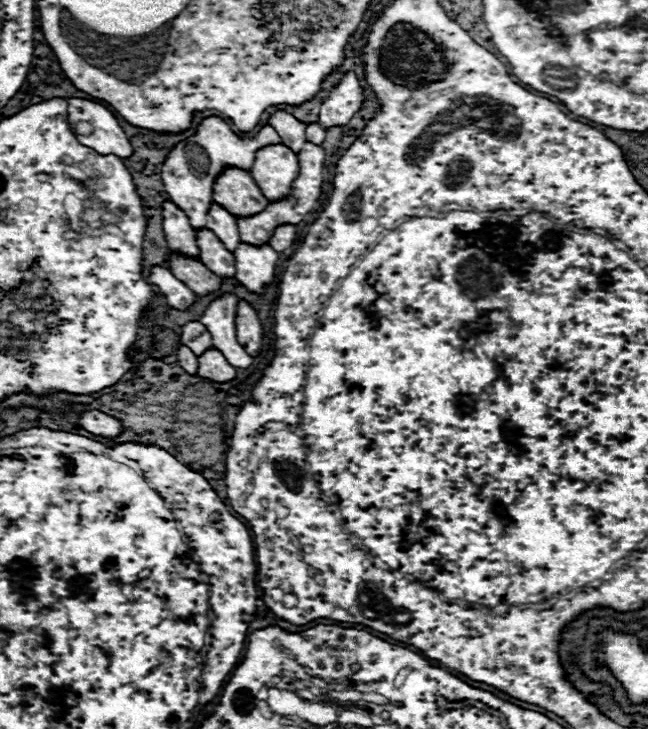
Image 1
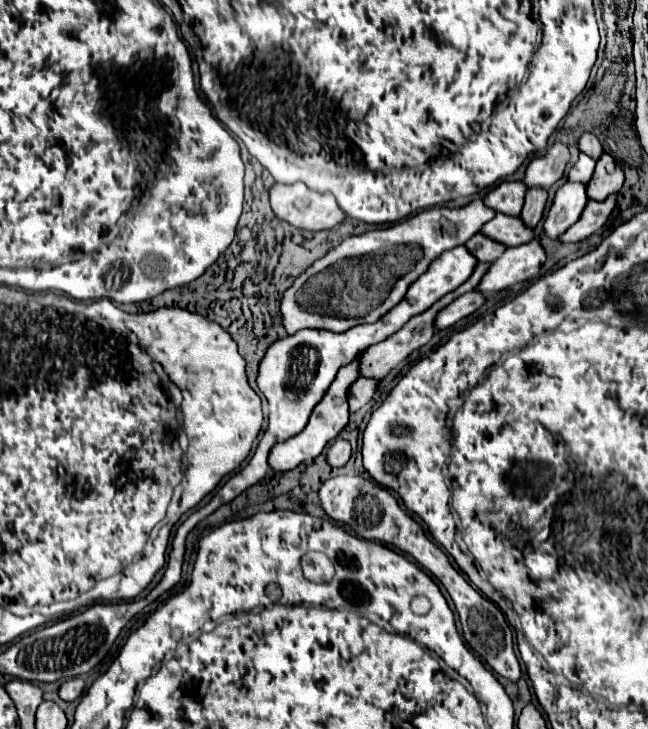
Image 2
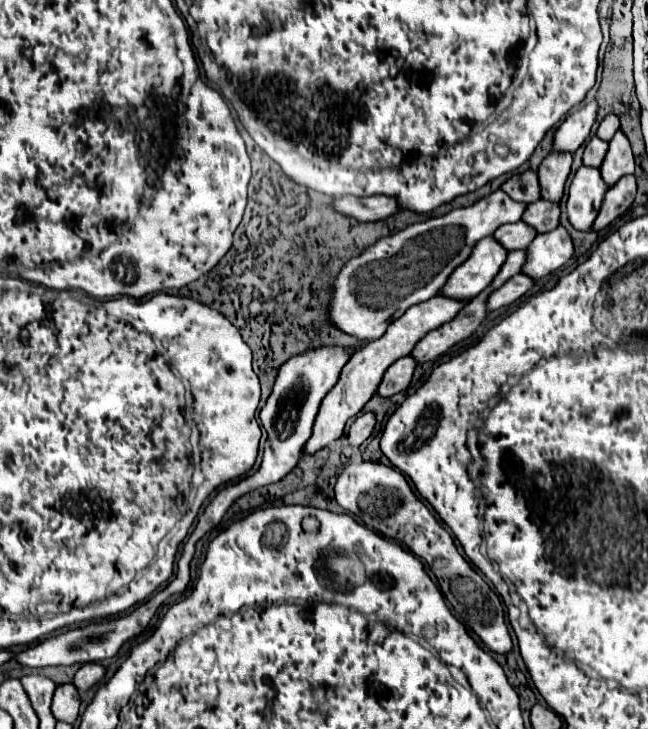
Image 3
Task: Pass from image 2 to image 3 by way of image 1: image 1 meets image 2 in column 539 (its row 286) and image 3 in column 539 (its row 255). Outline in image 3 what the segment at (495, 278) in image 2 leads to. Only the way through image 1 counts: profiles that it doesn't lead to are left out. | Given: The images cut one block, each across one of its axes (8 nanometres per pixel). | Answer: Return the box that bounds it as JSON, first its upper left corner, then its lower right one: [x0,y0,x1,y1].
[524,226,574,278]

